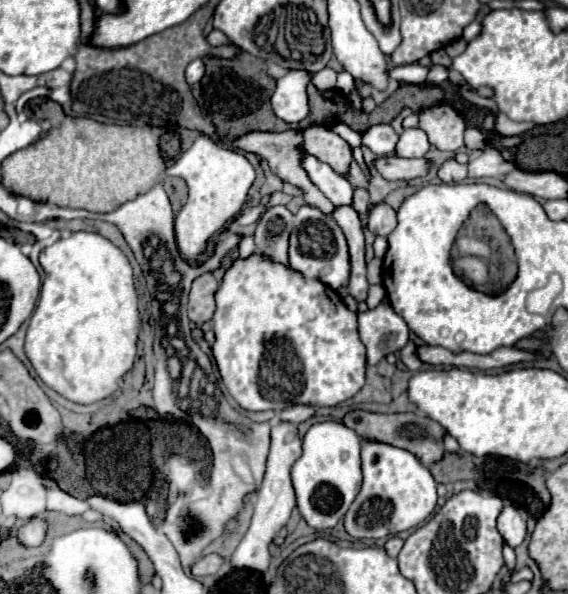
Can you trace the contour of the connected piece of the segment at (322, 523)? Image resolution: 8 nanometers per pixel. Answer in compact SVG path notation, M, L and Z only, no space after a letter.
M318 422L304 434L304 452L292 466L292 484L296 490L298 510L308 526L330 530L350 508L362 484L360 446L362 440L358 434L342 422Z

